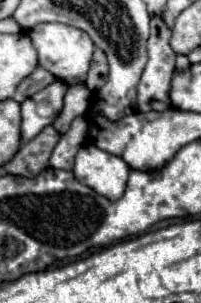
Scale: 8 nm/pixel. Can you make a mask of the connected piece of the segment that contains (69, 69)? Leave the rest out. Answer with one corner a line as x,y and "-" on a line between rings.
42,23
28,29
28,37
32,39
38,51
38,63
46,71
52,71
52,75
56,75
68,85
80,85
86,81
86,73
90,69
90,59
94,53
94,43
84,31
62,23

